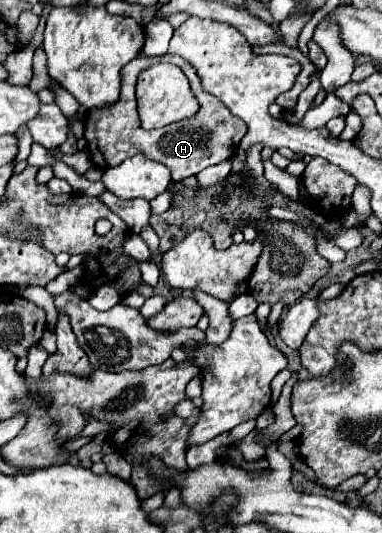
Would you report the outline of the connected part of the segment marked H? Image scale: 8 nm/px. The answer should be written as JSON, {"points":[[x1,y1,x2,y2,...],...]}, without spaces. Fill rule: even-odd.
{"points":[[166,54,166,56,160,56,160,58,138,56,122,68,120,84,122,84,122,88,120,88,118,102,104,108,104,110,90,110,86,114,86,120,84,120,84,138,88,142,88,154,90,154,92,164,98,166,100,170,118,166,134,154,146,154,150,160,158,160,164,166,168,166,170,172,172,172,172,180,180,182,184,178,196,176,198,172,202,172,208,166,220,164,222,160,234,156,238,146,240,146,240,140,246,134,244,122,240,118,234,118,230,114,230,110,226,110,226,106,222,106,222,102,218,102,218,98,214,98,212,94,206,94,202,90,202,84,200,84,196,70,182,56,176,56,176,54],[154,62,172,62,172,64,182,68,186,78,190,80,192,92,196,94,196,98,200,102,200,110,194,118,174,122,174,124,160,128,160,130,148,130,146,132,146,130,142,130,140,120,138,120,134,90,136,90,138,74]]}

